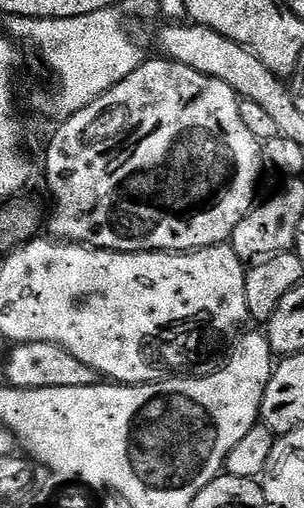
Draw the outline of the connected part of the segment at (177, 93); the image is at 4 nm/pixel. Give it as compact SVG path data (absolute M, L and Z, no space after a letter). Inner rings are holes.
M147 58L140 69L132 73L132 77L124 77L120 85L96 97L92 105L80 109L80 113L61 120L55 126L58 128L46 147L46 187L50 190L48 227L50 223L49 234L55 240L81 243L105 251L198 251L202 247L225 244L236 225L254 208L259 198L258 182L262 179L262 170L267 170L268 160L264 154L263 140L256 138L240 117L240 96L216 77L196 73L196 69L188 69L188 65L180 65L172 59L157 58Z

